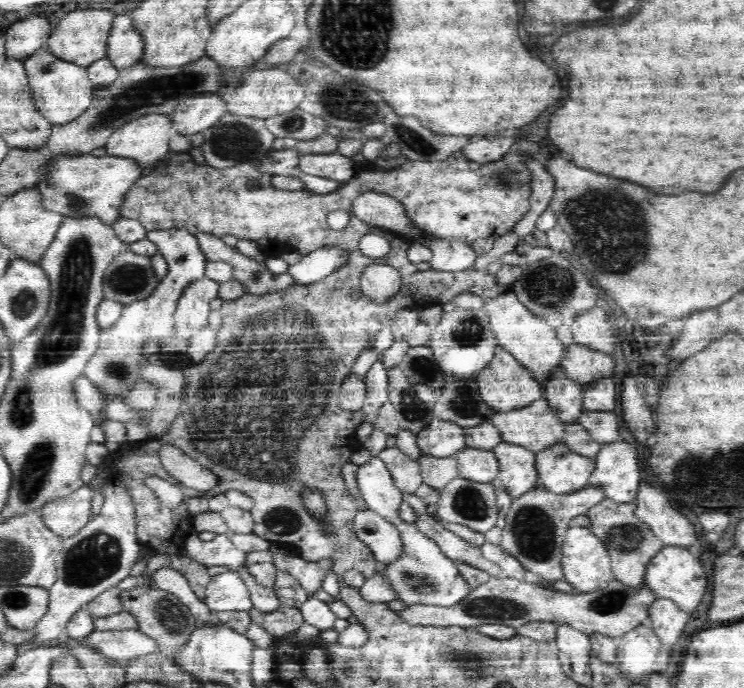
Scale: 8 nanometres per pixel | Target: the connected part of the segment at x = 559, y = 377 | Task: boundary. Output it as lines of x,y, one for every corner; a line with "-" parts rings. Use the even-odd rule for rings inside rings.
558,368
546,388
544,398
548,399
550,409
558,420
565,424
576,424
585,411
584,388
575,380
566,378
564,371

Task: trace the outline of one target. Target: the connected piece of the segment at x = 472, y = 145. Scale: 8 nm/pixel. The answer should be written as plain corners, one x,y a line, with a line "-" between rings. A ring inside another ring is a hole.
472,136
466,146
462,146
459,152
464,159
474,163
488,163
503,160
512,150
515,140
488,139
482,136

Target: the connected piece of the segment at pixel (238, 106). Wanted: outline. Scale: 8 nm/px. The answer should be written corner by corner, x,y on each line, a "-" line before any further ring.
266,67
263,69
252,69
246,74
244,82
234,92
234,96
227,101
227,112
236,116
249,116
250,118
272,118
277,114
284,114
299,108
304,100
306,91
302,83
290,76
283,67

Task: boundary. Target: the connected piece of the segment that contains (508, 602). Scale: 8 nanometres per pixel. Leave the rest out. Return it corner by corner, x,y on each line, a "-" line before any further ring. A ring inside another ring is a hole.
500,576
490,577
484,584
472,588
468,596
452,606
406,606
396,614
414,627
458,626
473,629
478,624
498,622
516,630
529,622
550,622
556,626
566,625
589,637
602,635
615,639
631,632
638,625
649,624
650,608
656,599
656,593
647,586
628,588
614,578
594,592
578,593
546,588
541,581
530,582

